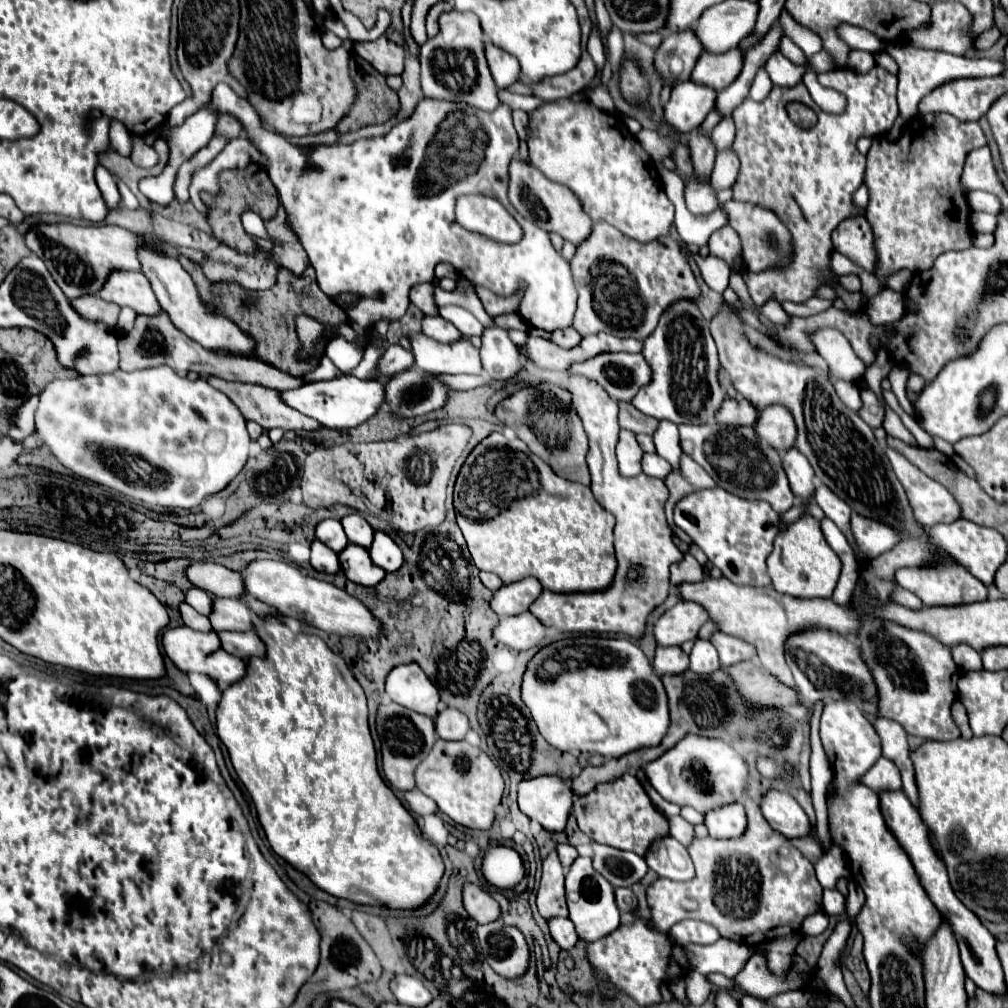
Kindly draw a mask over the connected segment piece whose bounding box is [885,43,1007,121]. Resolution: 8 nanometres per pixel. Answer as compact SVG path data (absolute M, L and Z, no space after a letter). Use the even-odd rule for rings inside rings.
M891 43L885 49L897 63L899 63L899 93L897 93L897 101L899 101L899 115L905 117L905 121L909 121L911 117L917 115L917 105L919 101L933 91L937 85L943 85L947 81L953 79L961 79L961 77L995 77L1001 75L1007 65L1003 61L993 61L993 59L967 59L961 55L951 55L945 51L929 51L929 49L919 49L913 45L905 45L905 43Z

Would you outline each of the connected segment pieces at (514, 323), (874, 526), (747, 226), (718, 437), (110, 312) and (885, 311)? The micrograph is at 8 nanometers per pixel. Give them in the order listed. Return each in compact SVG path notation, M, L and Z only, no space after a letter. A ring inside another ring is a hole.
M501 315L501 317L495 319L495 325L499 325L499 327L505 329L505 331L509 331L509 329L527 331L527 329L529 329L527 321L525 321L523 317L519 317L519 315Z
M857 513L851 515L851 533L855 537L855 543L859 545L859 551L863 551L867 559L875 559L877 555L889 551L905 535L899 529L889 527L887 523L861 517Z
M733 199L725 203L725 209L727 209L727 215L729 215L729 225L741 237L743 261L745 261L745 267L751 273L761 273L761 271L771 269L771 267L775 267L779 263L785 263L785 259L783 259L785 253L787 253L787 257L793 257L793 239L791 239L791 233L789 233L789 229L783 225L783 221L773 211L769 211L765 207L759 207L759 205L753 205L753 203L733 201ZM769 233L773 233L777 237L777 247L783 249L781 253L775 253L775 249L771 247Z
M707 421L705 425L681 425L679 431L683 453L693 457L693 461L713 477L717 487L749 501L767 501L777 513L785 513L793 507L795 495L783 471L779 451L765 445L765 441L757 437L755 427L729 427L719 425L717 421Z
M85 295L85 297L75 299L71 303L77 309L77 313L81 317L89 319L89 321L101 321L101 323L107 323L107 325L115 325L117 323L119 307L103 301L97 295Z
M885 287L879 295L869 298L865 312L872 324L891 325L899 321L899 317L905 313L903 295Z

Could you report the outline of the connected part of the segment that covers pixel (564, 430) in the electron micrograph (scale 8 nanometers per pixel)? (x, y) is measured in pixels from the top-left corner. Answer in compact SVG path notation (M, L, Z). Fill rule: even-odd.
M525 387L519 393L501 401L495 409L495 415L505 425L511 425L517 431L517 437L523 443L527 443L527 447L537 457L541 457L559 477L567 481L583 483L583 485L591 483L589 469L585 463L587 435L583 431L581 419L569 405L563 405L561 401L551 399L551 397L545 397L533 387Z

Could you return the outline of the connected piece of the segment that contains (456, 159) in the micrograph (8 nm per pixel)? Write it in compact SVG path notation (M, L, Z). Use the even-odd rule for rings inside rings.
M225 83L215 87L211 105L219 113L235 115L245 125L249 139L267 155L269 177L281 191L287 225L301 241L323 293L329 297L341 293L361 295L357 305L347 309L351 326L346 322L329 331L317 319L295 317L301 343L299 361L321 361L323 351L317 345L325 339L329 341L329 357L339 371L357 367L363 353L347 341L365 349L367 342L361 337L369 335L369 327L379 319L399 319L407 311L409 289L415 283L433 281L437 263L451 263L473 285L483 285L497 295L511 295L519 281L525 281L527 289L519 313L531 317L529 325L549 333L571 325L577 289L569 263L553 249L549 233L525 221L507 199L509 163L519 149L509 105L499 103L495 111L483 111L463 101L423 97L411 117L393 125L383 137L357 139L349 145L315 145L311 151L291 145L283 135L263 131L253 105ZM471 193L479 195L459 197ZM545 315L547 321L539 321Z

